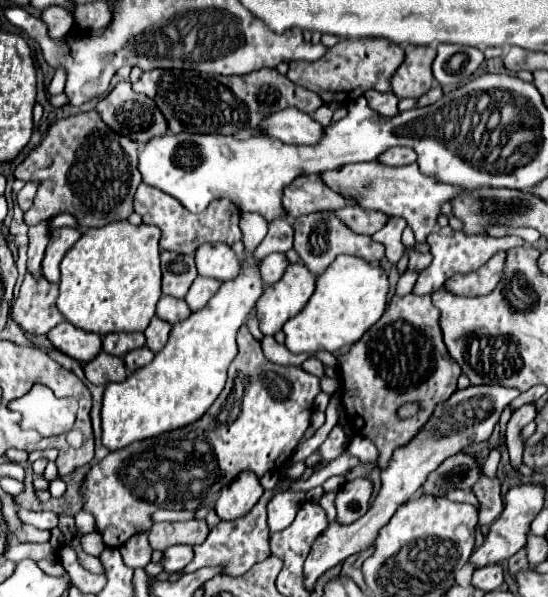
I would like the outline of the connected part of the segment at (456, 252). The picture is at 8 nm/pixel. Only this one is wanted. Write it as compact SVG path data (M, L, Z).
M449 226L445 228L435 228L431 234L429 234L429 252L433 256L433 262L429 264L429 268L421 270L419 274L419 280L413 288L415 294L431 294L435 292L437 288L441 288L445 284L445 280L449 280L453 274L469 274L477 268L481 268L487 260L491 260L497 252L507 252L509 248L513 246L523 246L525 240L519 238L519 236L505 236L505 238L489 238L489 236L483 236L483 234L475 234L475 236L467 236L463 232L455 232L451 230Z

